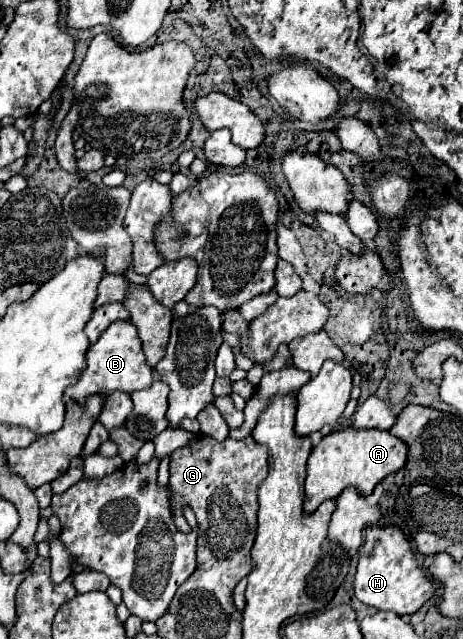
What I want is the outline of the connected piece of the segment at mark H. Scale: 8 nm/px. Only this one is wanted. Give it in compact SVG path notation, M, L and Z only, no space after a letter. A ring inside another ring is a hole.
M371 525L365 529L365 543L361 547L361 557L355 573L355 597L359 601L379 611L411 615L419 611L433 597L433 593L435 589L431 579L417 565L411 543L399 527Z

